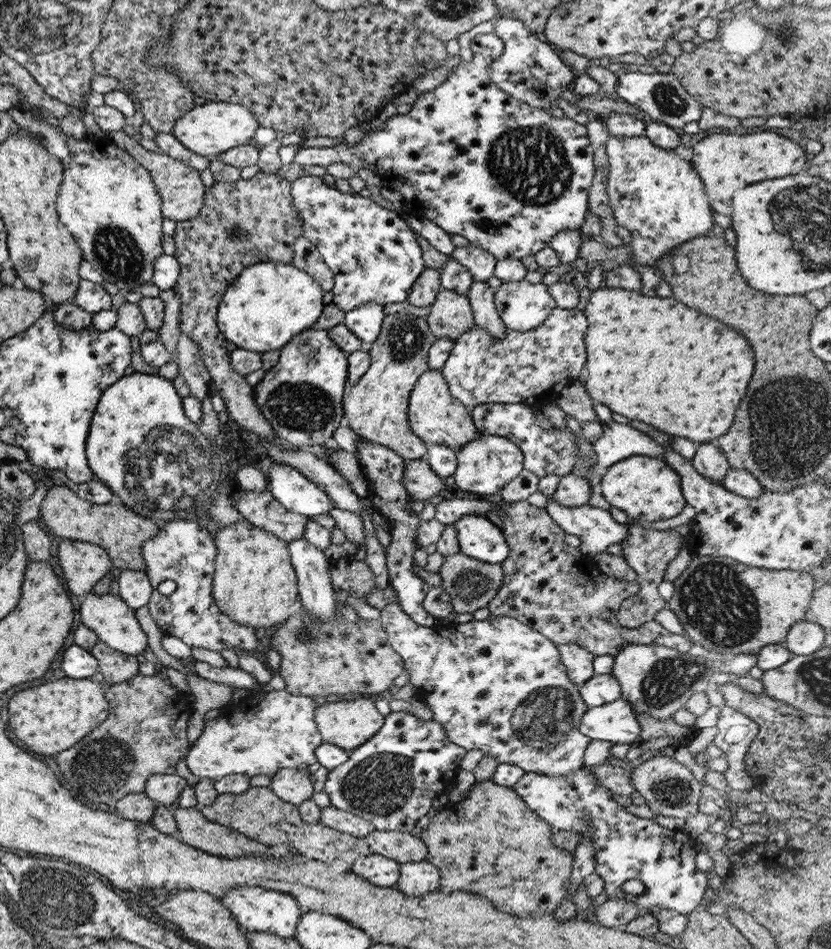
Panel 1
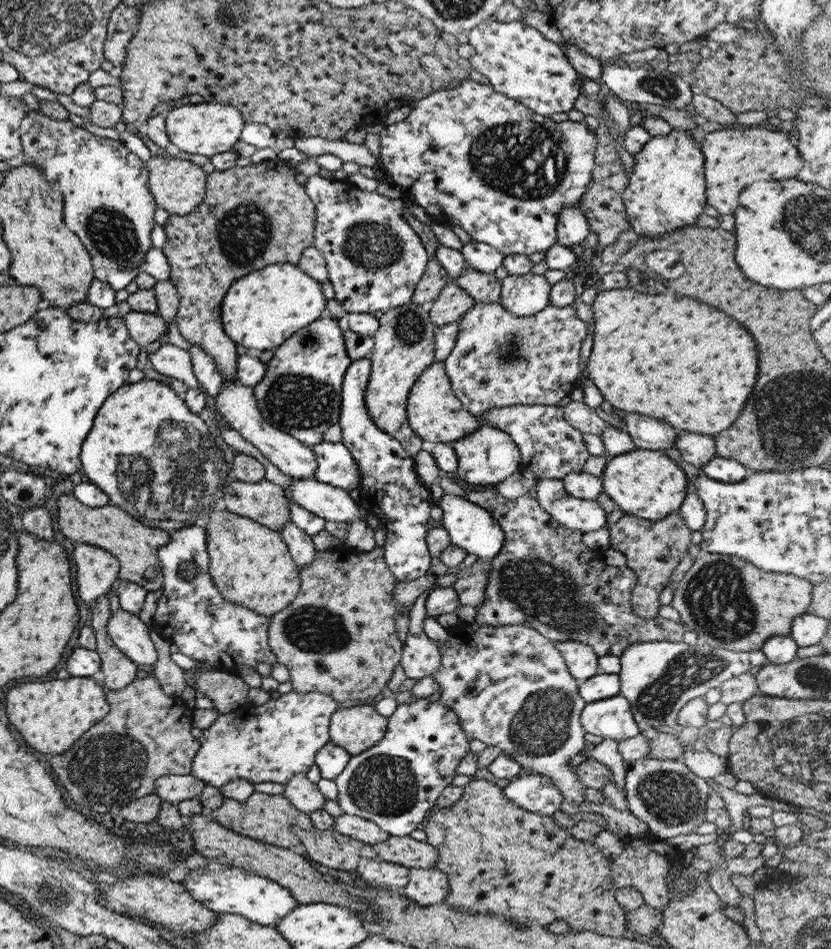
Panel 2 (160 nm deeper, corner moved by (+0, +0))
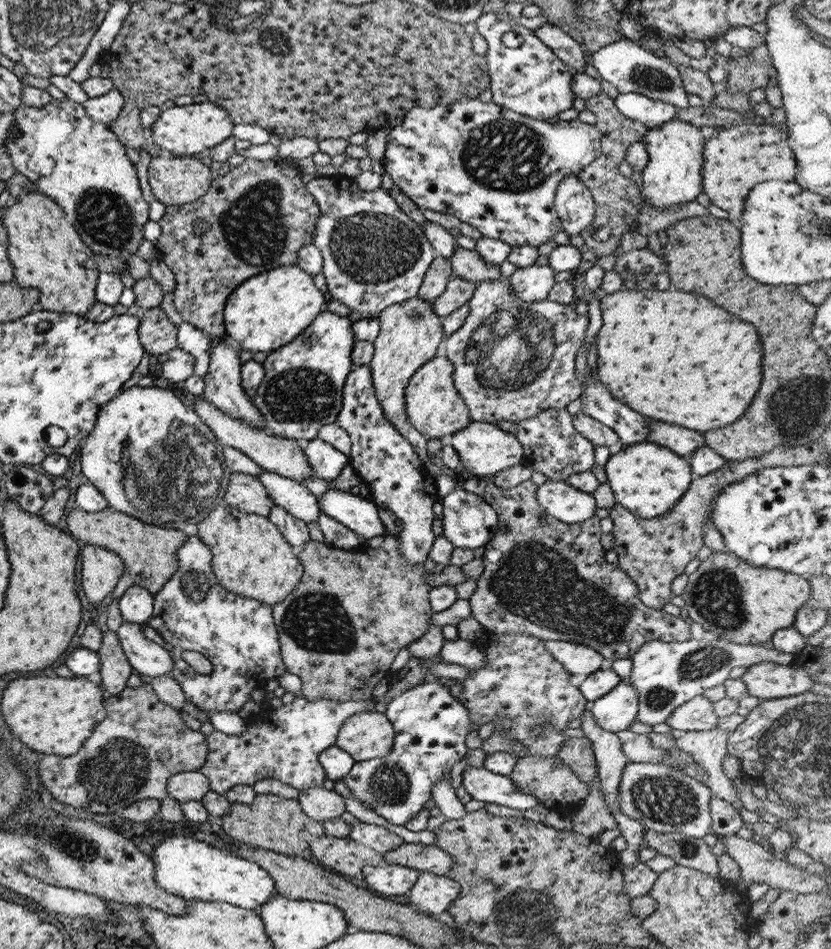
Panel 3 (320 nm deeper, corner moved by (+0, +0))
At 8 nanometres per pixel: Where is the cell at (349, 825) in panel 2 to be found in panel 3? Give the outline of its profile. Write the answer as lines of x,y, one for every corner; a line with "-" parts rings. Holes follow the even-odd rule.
364,822
350,825
349,838
369,847
377,857
404,842
384,827

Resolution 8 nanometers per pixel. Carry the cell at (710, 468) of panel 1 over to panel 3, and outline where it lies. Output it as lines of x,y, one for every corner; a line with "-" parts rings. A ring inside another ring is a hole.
648,420
648,441
668,448
671,452
689,460
692,452
704,444
702,436
687,428
679,428
673,424

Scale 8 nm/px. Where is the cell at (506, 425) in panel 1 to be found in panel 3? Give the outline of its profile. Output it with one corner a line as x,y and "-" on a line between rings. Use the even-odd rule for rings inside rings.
546,408
538,412
535,416
530,416
525,420
513,422
517,433
515,438
519,441
523,449
521,463
530,467
535,472
541,472
546,480
565,481
569,475
587,470
593,465
593,445
584,436
581,436
572,425
572,418
561,408

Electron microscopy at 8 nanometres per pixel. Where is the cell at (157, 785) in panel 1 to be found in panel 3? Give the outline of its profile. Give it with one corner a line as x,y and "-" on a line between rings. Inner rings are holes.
199,770
177,773
166,780
166,796
181,803
199,801
209,790
208,780

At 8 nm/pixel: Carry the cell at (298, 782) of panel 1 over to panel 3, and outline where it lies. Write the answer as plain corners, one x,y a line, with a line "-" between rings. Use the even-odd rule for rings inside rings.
311,786
299,790
299,806
301,810
317,823
330,818
339,818
345,812
343,797
334,790
323,790
319,786

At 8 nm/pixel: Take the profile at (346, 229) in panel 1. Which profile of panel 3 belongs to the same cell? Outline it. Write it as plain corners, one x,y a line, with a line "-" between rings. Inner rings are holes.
339,173
330,177
316,176
305,184
319,210
319,218
313,230
312,244
322,258
322,271
327,285
327,293
350,310
350,321
375,316
385,307
402,300
416,297
425,271
436,254
432,250
421,228
409,220
388,191
377,187
365,191
357,187
354,178
342,177

